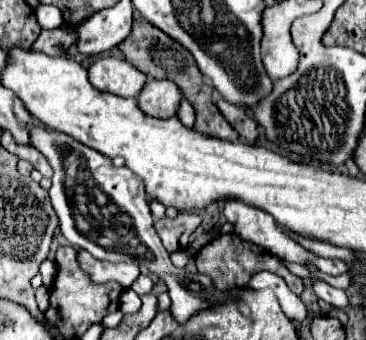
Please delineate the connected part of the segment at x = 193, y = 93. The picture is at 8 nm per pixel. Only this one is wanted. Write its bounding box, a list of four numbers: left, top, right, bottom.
[118,19,238,141]

